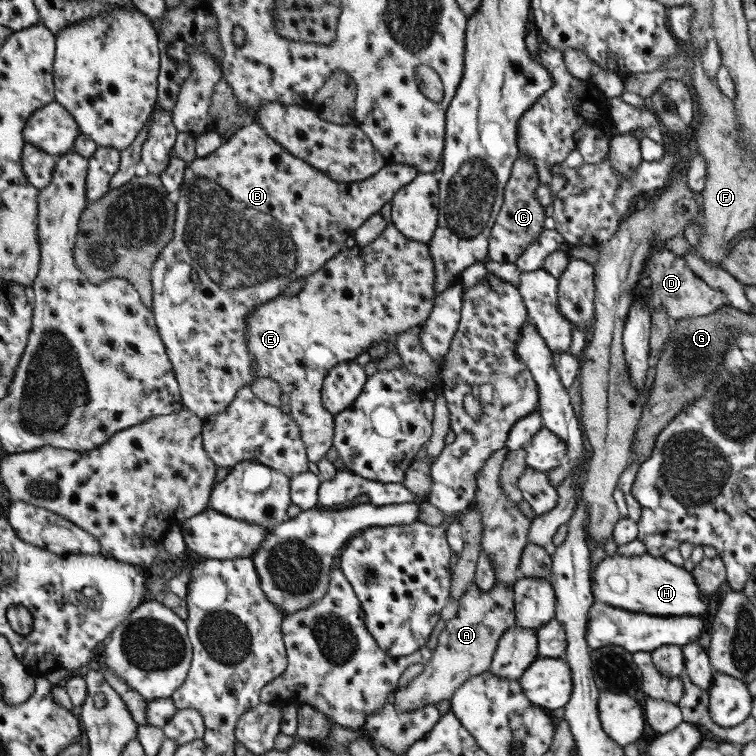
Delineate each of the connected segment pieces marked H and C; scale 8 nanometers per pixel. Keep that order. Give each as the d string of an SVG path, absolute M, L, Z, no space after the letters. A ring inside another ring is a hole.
M616 552L612 557L605 557L591 573L591 589L596 602L633 613L657 617L705 617L708 613L709 598L697 585L693 574L670 564L664 557L654 558L648 553L624 556Z
M520 152L519 157L514 161L511 177L505 186L503 205L491 228L488 245L489 260L499 263L515 263L526 247L539 239L546 218L544 206L535 194L539 186L535 164L525 156L525 152Z

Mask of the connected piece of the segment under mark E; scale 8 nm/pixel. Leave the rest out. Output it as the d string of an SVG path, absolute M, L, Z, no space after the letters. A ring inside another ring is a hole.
M390 223L368 246L356 244L343 249L314 274L305 277L302 291L293 297L284 295L254 306L246 317L246 346L254 356L257 378L271 376L282 392L290 396L291 414L300 430L307 450L307 459L317 463L332 448L334 417L324 408L321 388L328 371L337 365L354 361L374 343L392 346L400 333L421 328L434 306L435 266L428 244L406 238Z

